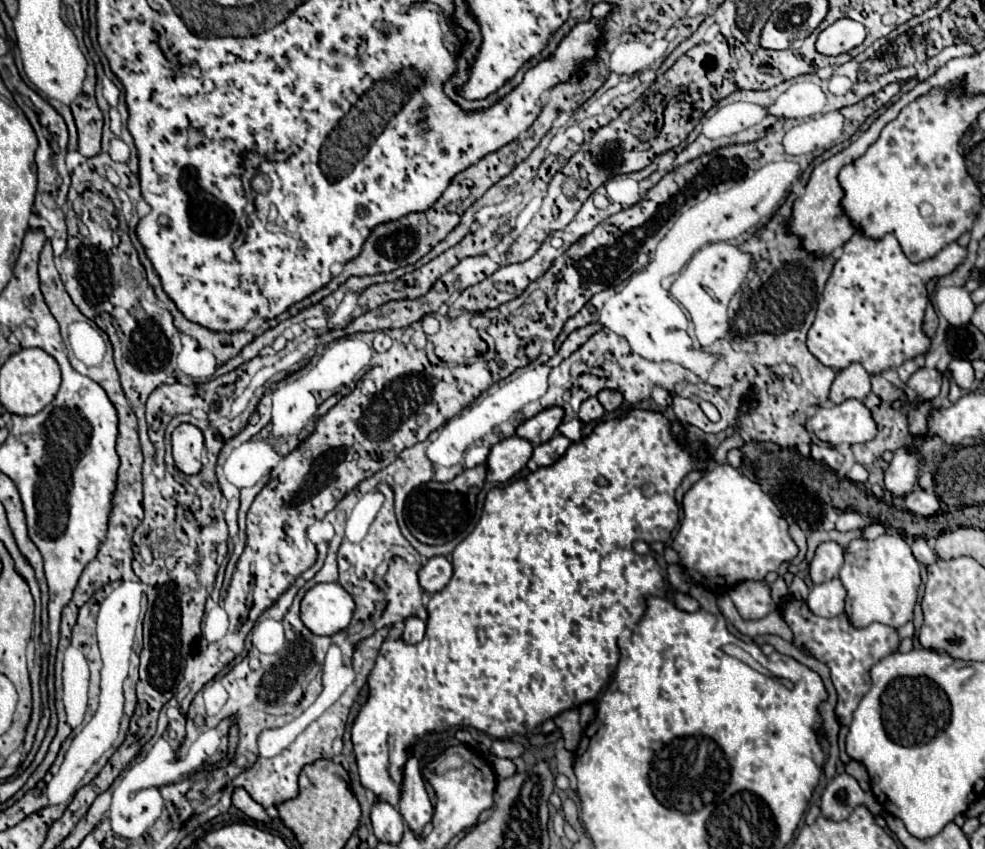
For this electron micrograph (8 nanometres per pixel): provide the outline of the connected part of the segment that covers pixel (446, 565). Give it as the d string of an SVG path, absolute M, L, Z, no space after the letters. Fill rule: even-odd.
M445 556L429 558L429 562L419 570L419 584L425 592L433 594L447 586L453 576L453 564Z

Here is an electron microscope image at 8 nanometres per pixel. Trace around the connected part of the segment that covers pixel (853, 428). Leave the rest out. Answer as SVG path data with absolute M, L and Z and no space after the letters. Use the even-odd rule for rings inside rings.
M845 400L839 406L819 408L809 420L807 430L819 440L837 444L859 444L869 442L877 434L877 426L869 410L859 400Z

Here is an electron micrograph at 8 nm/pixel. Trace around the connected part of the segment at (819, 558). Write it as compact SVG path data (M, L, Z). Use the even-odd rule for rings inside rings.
M837 542L819 544L815 558L811 562L811 580L815 584L831 580L839 574L843 564L843 548Z

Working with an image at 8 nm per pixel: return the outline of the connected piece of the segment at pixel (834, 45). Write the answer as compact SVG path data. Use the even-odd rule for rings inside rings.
M849 18L837 20L819 34L817 52L825 56L837 56L837 54L849 52L865 40L865 34L867 32L859 22Z

